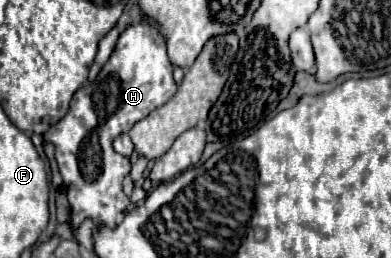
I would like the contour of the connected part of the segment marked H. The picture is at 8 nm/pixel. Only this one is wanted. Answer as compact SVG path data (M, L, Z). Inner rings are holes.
M142 16L120 34L92 90L78 90L70 102L68 114L44 134L44 140L56 146L56 162L64 178L72 226L78 226L84 218L92 218L96 224L110 228L116 224L116 216L130 204L128 196L122 192L122 182L132 164L128 156L112 152L112 140L168 102L176 88L172 64L166 54L166 38L160 34L156 22ZM98 144L102 154L98 154Z

